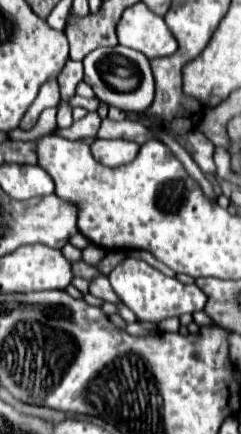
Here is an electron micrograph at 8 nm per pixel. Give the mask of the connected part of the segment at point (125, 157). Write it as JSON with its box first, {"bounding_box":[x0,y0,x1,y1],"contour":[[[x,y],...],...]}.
{"bounding_box":[92,138,138,168],"contour":[[[96,138],[92,148],[94,148],[96,162],[100,162],[102,166],[108,166],[108,168],[124,166],[124,164],[132,162],[138,154],[138,144],[132,140],[124,140],[124,138],[116,138],[116,140]]]}

